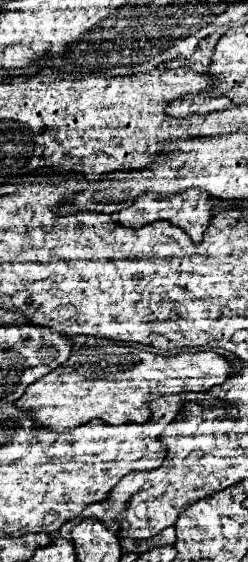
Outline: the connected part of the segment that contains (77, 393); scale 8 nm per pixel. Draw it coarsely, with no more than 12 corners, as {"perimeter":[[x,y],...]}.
{"perimeter":[[86,347],[16,407],[58,433],[150,419],[150,399],[222,385],[212,351]]}

